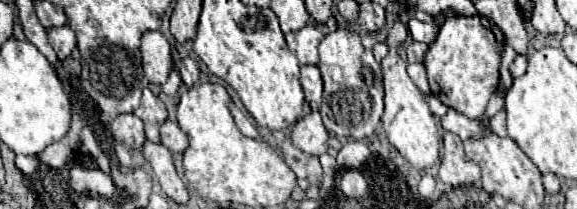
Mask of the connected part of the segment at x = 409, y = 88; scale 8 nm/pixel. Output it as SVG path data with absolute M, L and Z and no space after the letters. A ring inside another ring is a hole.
M395 22L389 32L387 32L387 46L389 54L383 58L381 68L383 68L383 87L384 87L384 112L381 116L383 130L387 134L387 140L391 146L399 150L399 154L417 170L425 170L433 164L439 162L439 130L437 122L433 120L433 114L427 106L427 96L413 84L413 80L407 74L407 64L399 58L397 46L407 38L407 28L401 22Z

